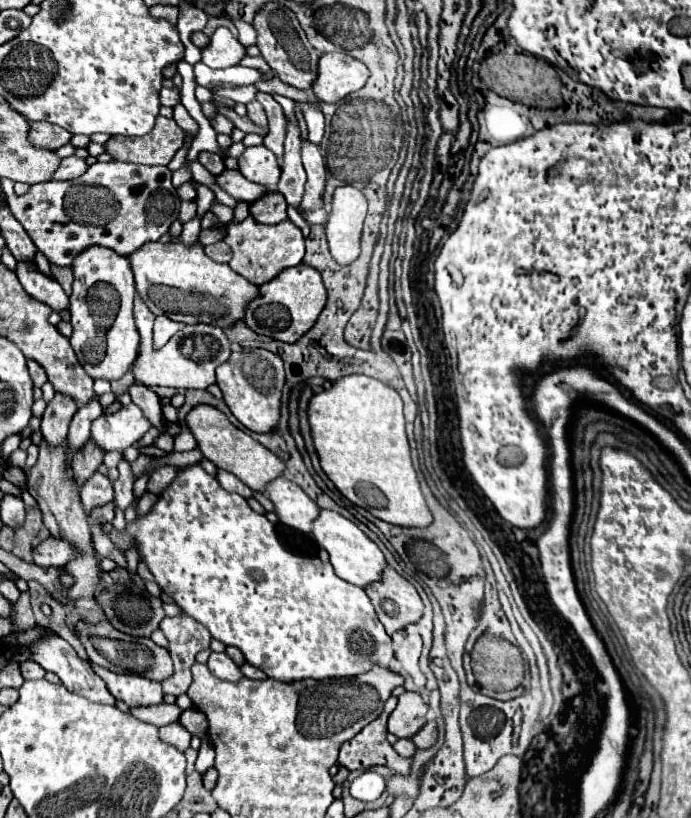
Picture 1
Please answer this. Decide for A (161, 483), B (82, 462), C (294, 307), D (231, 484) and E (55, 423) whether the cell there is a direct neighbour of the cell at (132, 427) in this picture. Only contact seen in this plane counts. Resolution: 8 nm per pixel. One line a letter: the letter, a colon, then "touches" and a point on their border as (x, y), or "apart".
A: apart
B: touches (97, 446)
C: apart
D: apart
E: apart

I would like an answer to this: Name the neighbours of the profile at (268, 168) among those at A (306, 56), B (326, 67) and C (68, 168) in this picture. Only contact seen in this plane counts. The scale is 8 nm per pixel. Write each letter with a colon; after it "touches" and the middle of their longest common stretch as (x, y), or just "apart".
A: apart
B: apart
C: apart

